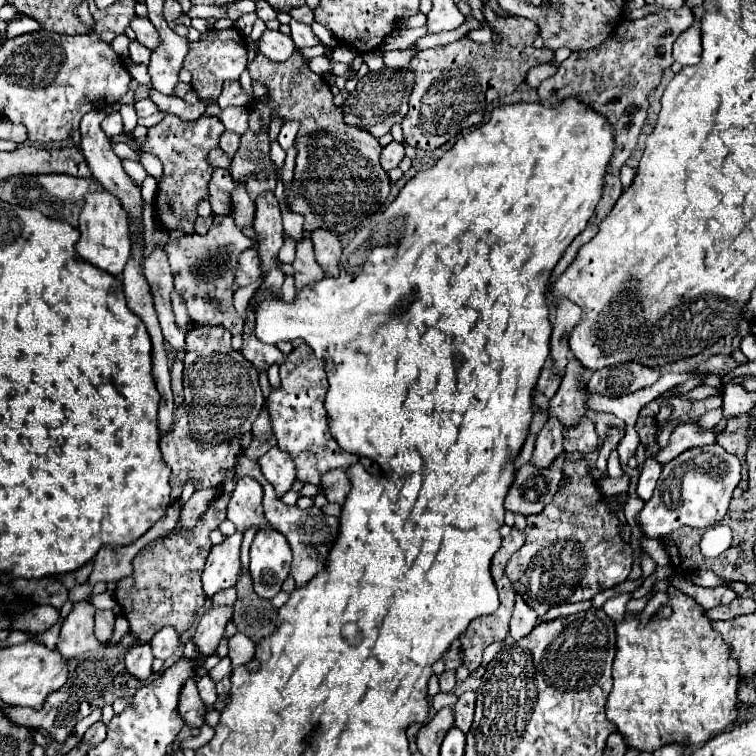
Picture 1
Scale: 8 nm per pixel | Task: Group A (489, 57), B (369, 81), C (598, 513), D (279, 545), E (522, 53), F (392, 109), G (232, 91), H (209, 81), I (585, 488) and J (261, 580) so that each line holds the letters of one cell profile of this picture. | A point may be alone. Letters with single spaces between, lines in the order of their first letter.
A E
B F
C I
D J
G
H

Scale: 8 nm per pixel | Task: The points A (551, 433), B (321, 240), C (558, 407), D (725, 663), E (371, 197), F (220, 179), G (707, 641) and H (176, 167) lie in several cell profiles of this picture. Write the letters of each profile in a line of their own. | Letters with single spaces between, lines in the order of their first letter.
A
B
C
D G
E
F
H

